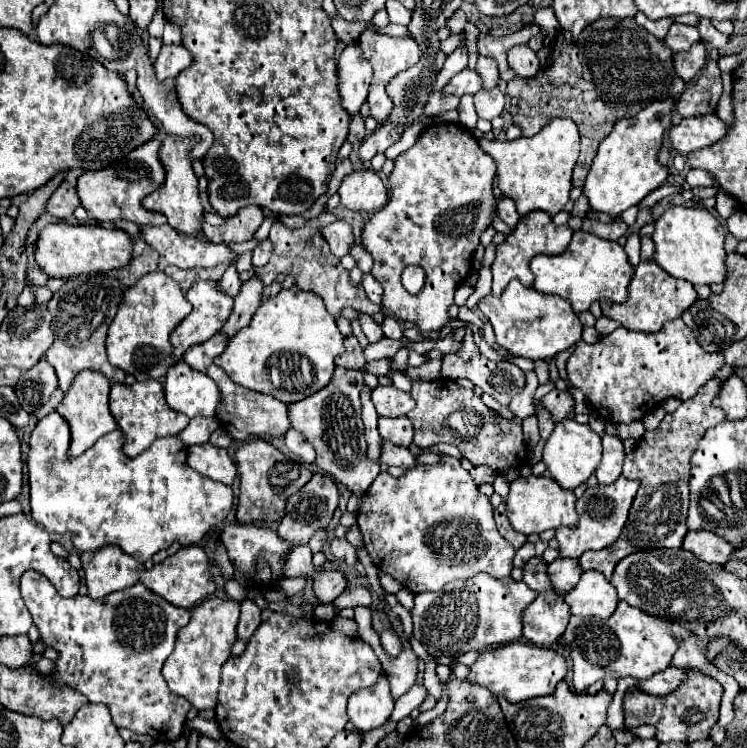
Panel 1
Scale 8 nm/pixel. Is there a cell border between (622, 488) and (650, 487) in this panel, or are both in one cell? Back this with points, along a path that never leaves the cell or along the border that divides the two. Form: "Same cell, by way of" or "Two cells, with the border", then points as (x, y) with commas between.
Two cells, with the border (616, 543), (617, 539), (620, 538), (620, 534), (623, 533), (625, 523), (628, 522), (630, 508), (640, 487), (639, 480), (627, 479), (622, 476)

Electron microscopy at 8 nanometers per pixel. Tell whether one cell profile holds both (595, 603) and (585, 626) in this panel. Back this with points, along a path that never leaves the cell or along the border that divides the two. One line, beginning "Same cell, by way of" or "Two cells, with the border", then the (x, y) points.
Two cells, with the border (572, 616), (609, 619), (615, 612), (615, 609), (617, 609), (620, 600)

